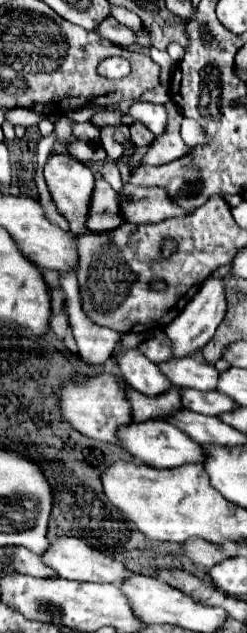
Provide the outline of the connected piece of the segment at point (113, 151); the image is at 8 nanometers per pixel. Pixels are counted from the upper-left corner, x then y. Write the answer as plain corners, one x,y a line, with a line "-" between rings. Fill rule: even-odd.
103,127
101,129
101,145
107,151
107,157
111,157
111,161
117,161
123,153
123,145
119,145
113,139
113,133
115,133
115,127

